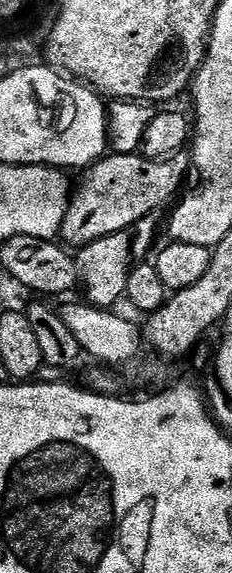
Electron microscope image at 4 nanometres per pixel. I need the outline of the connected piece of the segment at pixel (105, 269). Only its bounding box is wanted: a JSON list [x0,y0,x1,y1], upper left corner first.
[76,216,157,308]

